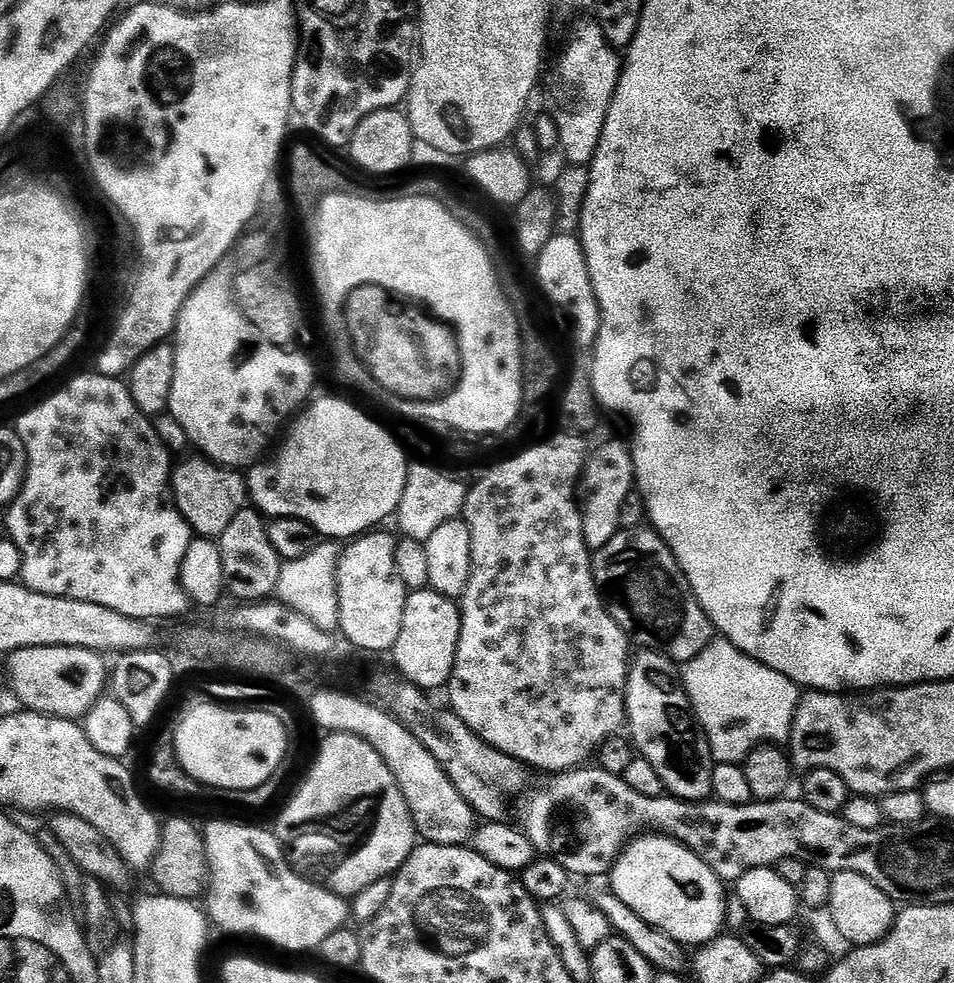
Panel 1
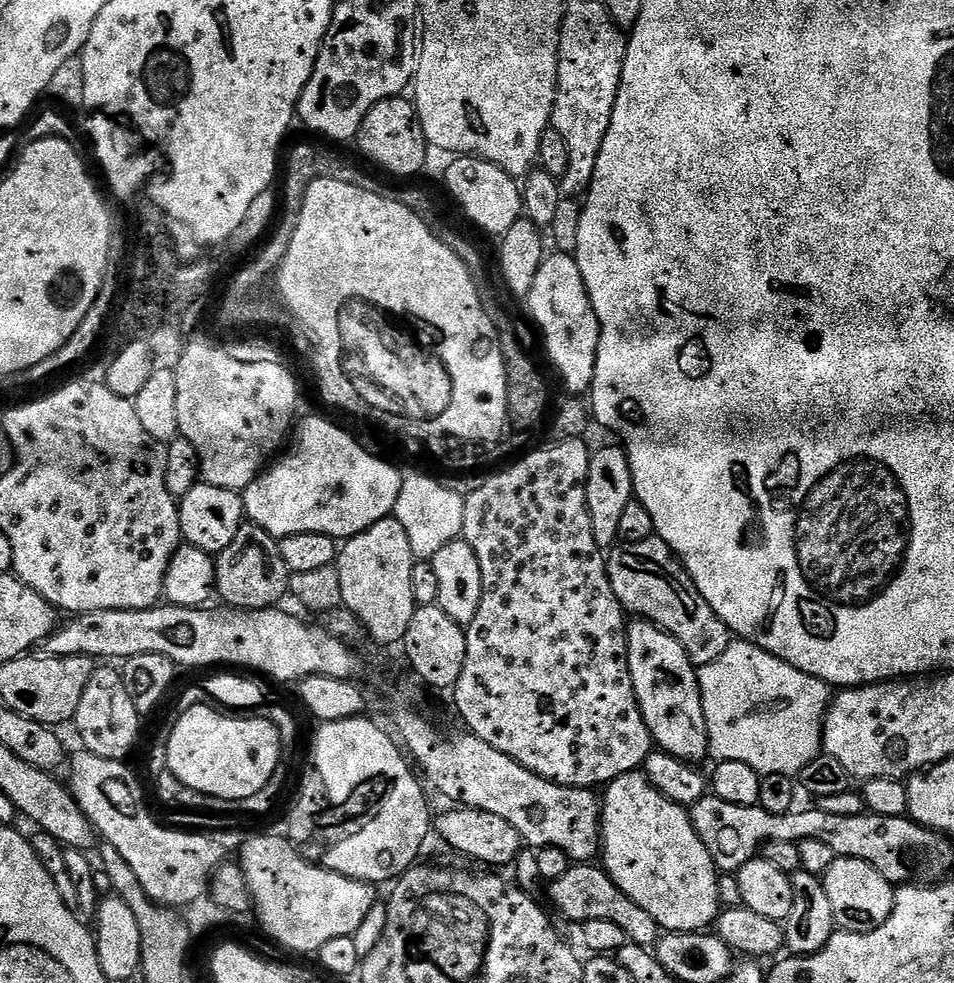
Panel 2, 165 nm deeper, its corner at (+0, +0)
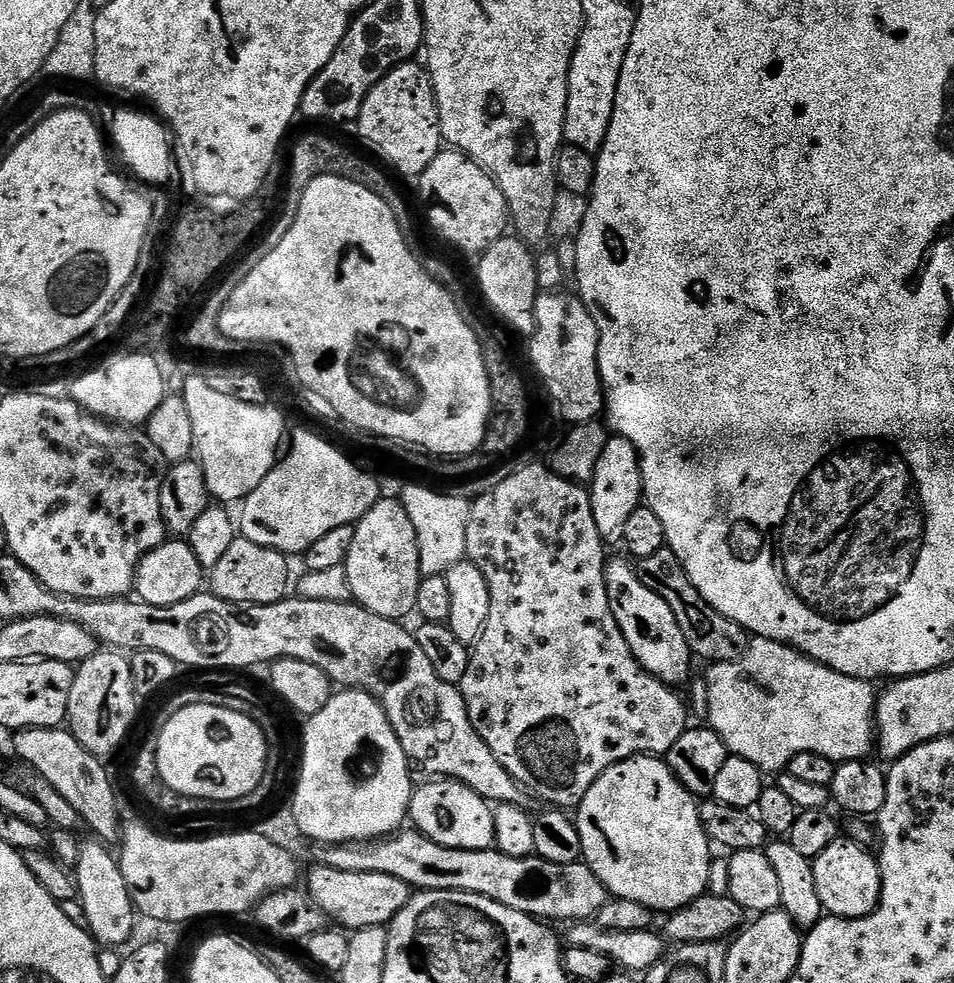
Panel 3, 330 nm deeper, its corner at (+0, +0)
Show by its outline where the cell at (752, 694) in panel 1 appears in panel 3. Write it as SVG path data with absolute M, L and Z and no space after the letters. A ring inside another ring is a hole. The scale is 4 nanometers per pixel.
M755 637L741 656L736 660L721 660L713 663L708 672L708 720L707 727L712 728L722 738L729 753L738 758L746 758L746 762L754 762L765 774L780 774L787 769L788 763L798 754L822 754L822 758L830 758L833 762L846 760L867 760L874 752L874 729L876 726L876 701L878 692L869 681L850 678L846 674L838 674L838 670L828 668L824 664L812 660L802 652L797 652L788 644L780 644L777 640Z

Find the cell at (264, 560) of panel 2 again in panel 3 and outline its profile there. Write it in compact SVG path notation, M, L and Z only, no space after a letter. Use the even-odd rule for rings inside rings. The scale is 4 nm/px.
M238 538L230 542L230 550L226 550L218 566L210 570L211 595L235 604L276 604L290 592L288 563L290 560L285 553L258 546L258 542Z

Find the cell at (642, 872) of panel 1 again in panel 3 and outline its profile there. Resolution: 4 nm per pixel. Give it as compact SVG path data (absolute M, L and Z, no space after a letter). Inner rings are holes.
M632 756L628 760L623 760L614 766L610 766L610 770L603 772L594 782L594 786L590 786L590 790L586 790L582 802L575 809L574 819L578 834L582 838L583 863L587 864L590 870L594 870L596 877L608 887L609 893L615 899L642 902L642 906L651 908L653 913L660 914L660 912L664 912L663 914L671 914L708 892L708 879L710 878L710 866L714 859L714 853L711 852L713 849L710 847L708 833L705 832L700 821L697 797L684 789L682 782L678 782L678 778L668 769L667 763L661 757Z

